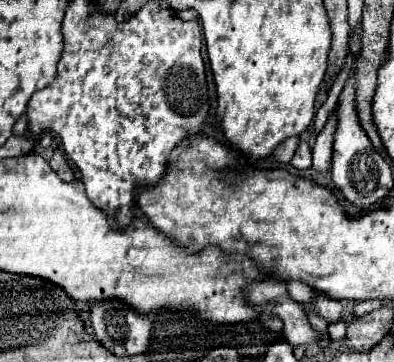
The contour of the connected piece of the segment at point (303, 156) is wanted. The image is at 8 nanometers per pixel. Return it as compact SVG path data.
M305 141L299 143L299 147L297 147L295 155L293 155L291 165L293 165L295 169L307 169L307 167L311 165L311 149L309 149L309 145L307 145Z

